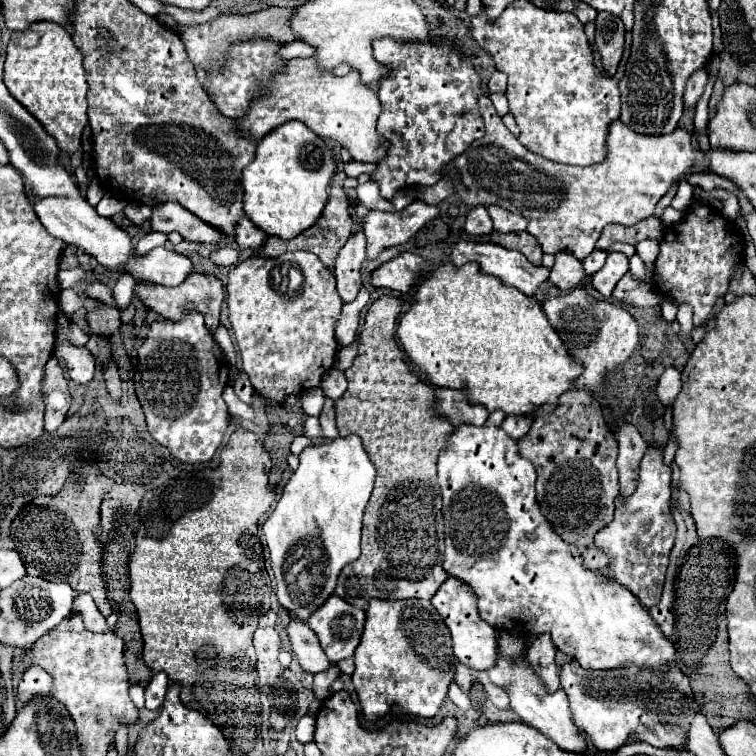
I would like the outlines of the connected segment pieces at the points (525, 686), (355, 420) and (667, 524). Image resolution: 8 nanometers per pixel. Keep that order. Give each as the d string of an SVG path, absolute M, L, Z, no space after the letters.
M498 652L498 662L496 662L496 666L492 666L488 670L488 674L490 674L490 680L494 684L498 684L500 688L504 688L508 692L510 706L522 718L524 724L528 724L528 726L536 728L538 732L546 734L548 738L552 738L566 752L588 752L588 742L584 738L582 728L578 728L574 724L572 710L570 710L570 702L568 702L566 694L564 692L546 694L546 688L542 686L542 680L538 678L538 674L534 674L530 670L530 666L524 660L524 656L520 656L516 662L510 662L510 660L506 660Z
M380 296L368 310L362 332L360 352L354 364L344 372L348 390L336 400L336 426L340 436L360 436L364 450L378 470L372 498L364 512L362 524L362 554L350 562L338 576L336 594L358 606L368 608L372 598L400 600L400 598L424 598L430 600L444 584L448 574L442 570L442 546L444 546L444 520L442 520L442 496L436 476L438 456L446 450L448 434L452 434L450 422L434 414L434 394L430 382L420 374L414 374L406 352L396 342L396 326L402 314L402 302L392 296Z
M648 448L642 458L636 492L626 502L622 502L620 496L616 498L614 522L596 534L596 546L612 558L608 566L608 578L614 578L618 584L630 588L646 608L652 608L660 602L670 562L670 550L676 538L676 524L670 508L672 488L668 482L668 470L670 468L664 464L662 452Z

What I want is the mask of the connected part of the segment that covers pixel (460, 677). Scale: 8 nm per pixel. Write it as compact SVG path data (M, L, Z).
M456 664L456 684L462 688L462 692L468 692L474 684L474 678L472 678L472 670L464 664Z

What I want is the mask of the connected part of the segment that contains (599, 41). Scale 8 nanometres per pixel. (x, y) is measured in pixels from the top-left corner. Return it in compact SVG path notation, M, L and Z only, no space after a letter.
M598 12L594 44L596 44L596 50L600 52L602 68L610 76L614 76L614 72L620 64L620 58L624 52L624 34L626 34L626 30L618 16L614 16L610 12Z

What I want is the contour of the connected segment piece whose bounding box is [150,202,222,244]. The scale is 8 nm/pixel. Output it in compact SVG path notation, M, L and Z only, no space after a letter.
M164 202L152 208L150 232L178 232L184 240L206 244L218 244L222 240L222 234L214 226L202 222L178 202Z

